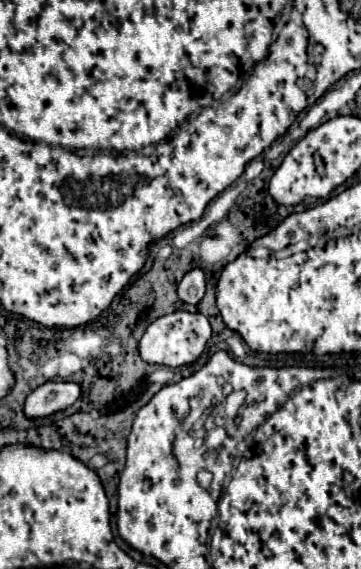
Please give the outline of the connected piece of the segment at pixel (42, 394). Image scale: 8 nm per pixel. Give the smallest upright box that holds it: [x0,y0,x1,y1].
[24,381,80,417]

